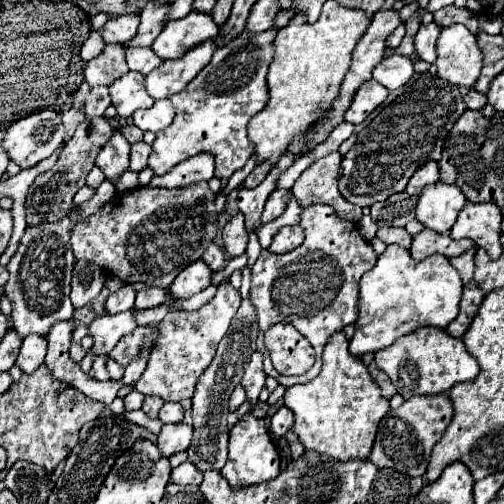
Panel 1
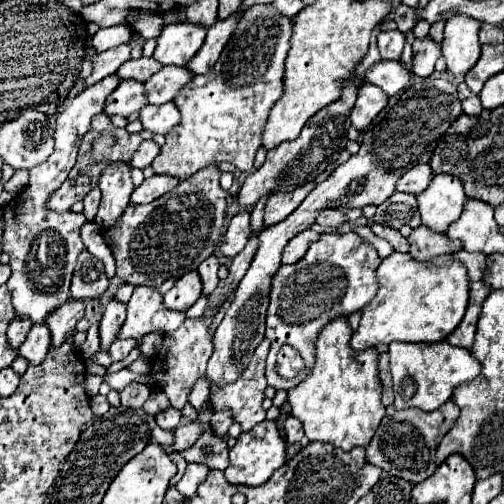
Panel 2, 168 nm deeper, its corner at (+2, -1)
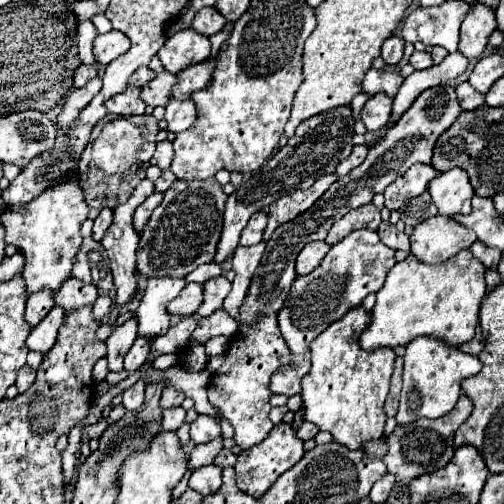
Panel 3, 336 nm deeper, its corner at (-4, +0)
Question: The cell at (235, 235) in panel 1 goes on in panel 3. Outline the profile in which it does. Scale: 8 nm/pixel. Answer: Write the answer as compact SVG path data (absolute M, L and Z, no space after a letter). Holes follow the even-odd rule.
M263 211L259 213L253 213L249 223L245 225L245 229L241 231L241 239L239 239L239 245L255 245L263 239L263 229L267 225L267 215Z

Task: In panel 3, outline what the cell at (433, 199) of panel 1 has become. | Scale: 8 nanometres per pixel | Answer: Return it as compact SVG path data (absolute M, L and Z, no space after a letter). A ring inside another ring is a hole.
M455 167L447 173L441 173L429 183L429 195L439 209L439 215L453 217L453 215L467 215L471 213L471 197L475 195L467 173Z

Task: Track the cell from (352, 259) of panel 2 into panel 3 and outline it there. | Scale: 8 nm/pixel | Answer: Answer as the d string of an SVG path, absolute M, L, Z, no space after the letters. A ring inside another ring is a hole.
M359 229L335 243L317 269L309 275L299 275L293 281L289 297L277 313L281 335L293 353L293 363L289 367L279 367L273 373L269 383L271 393L283 393L287 397L301 393L301 379L311 371L311 341L347 311L359 307L369 293L377 293L393 265L395 251L387 249L375 231ZM327 289L331 291L329 295Z

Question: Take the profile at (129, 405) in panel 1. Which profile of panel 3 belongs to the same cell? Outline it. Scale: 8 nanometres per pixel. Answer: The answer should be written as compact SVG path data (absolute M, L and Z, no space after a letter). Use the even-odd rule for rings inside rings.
M137 381L133 387L123 391L123 407L125 409L137 409L143 405L145 399L145 381Z

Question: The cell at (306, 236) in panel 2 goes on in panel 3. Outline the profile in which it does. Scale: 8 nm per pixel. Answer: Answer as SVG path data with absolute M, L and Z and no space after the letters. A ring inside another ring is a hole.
M313 241L307 243L301 253L297 255L297 275L307 275L311 273L311 269L315 269L319 265L319 261L327 255L327 249L331 245L327 245L327 241Z

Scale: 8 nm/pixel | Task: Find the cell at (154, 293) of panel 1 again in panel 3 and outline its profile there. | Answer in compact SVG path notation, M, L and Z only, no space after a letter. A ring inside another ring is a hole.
M207 263L200 265L195 270L190 272L186 277L186 282L196 282L200 284L204 284L205 281L218 277L221 275L222 270L219 264L216 263Z

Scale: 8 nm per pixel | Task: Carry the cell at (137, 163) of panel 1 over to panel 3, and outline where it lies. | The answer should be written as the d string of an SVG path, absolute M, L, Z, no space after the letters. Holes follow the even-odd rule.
M161 141L157 143L157 151L153 155L153 159L149 161L151 165L157 165L161 169L169 169L173 161L173 147L171 147L171 141Z

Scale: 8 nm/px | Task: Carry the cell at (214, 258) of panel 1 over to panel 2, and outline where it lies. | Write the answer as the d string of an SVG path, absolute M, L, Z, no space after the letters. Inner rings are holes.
M209 256L207 260L203 260L201 264L199 264L199 268L197 268L197 272L199 272L199 276L201 276L201 282L203 282L203 294L205 296L209 296L215 288L217 288L217 282L219 282L219 278L217 278L217 270L219 270L219 260L217 260L217 256Z

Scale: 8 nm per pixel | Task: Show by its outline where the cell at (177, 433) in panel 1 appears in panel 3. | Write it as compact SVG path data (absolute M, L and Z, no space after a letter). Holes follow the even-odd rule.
M199 415L193 423L191 423L191 441L193 443L207 443L213 437L217 437L221 433L219 421L211 415Z

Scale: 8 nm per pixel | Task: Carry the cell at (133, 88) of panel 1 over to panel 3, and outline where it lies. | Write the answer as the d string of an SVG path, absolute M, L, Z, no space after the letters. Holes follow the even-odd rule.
M129 87L123 93L117 93L115 97L111 97L107 101L107 111L121 115L121 117L129 117L129 115L143 115L145 113L145 103L139 97L141 89L139 87Z

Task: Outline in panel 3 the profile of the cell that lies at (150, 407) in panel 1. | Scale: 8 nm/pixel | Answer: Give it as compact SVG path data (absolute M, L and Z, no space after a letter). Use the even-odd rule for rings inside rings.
M165 389L163 391L163 395L161 395L161 399L159 399L159 403L161 403L161 409L167 409L167 407L175 407L175 405L181 405L183 403L183 399L185 399L185 395L181 393L181 391L177 391L177 389Z

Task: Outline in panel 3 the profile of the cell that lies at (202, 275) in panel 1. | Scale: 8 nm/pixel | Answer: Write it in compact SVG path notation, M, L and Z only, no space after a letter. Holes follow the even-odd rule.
M187 283L181 289L181 293L173 301L169 301L167 311L171 315L187 317L187 315L197 313L197 309L199 309L201 303L203 303L203 285L199 285L199 283Z

